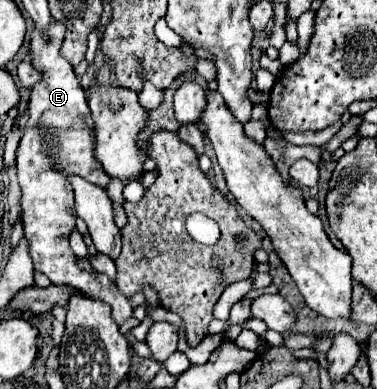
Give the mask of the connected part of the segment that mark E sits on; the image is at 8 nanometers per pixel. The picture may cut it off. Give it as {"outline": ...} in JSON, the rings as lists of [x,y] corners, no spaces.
{"outline":[[[52,20],[48,34],[50,40],[44,40],[40,32],[32,32],[30,56],[32,64],[36,64],[36,68],[42,72],[42,80],[32,88],[28,104],[30,116],[16,150],[18,184],[22,190],[24,210],[22,226],[28,240],[28,252],[34,260],[36,272],[46,274],[54,284],[72,284],[72,288],[80,288],[92,300],[94,296],[100,296],[102,302],[112,306],[114,318],[118,320],[118,324],[122,324],[134,314],[130,300],[106,274],[100,274],[96,270],[82,270],[76,264],[76,254],[70,248],[70,234],[76,228],[76,222],[70,222],[70,210],[74,212],[74,220],[78,218],[78,214],[74,210],[74,188],[68,178],[76,174],[100,188],[108,188],[110,176],[104,172],[102,164],[94,156],[94,122],[86,102],[86,92],[80,86],[72,64],[68,64],[68,60],[60,56],[64,24]]]}

